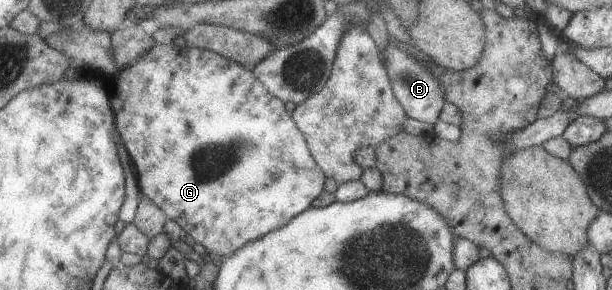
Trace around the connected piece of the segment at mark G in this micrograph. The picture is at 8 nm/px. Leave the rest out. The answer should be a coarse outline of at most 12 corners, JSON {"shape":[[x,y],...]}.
{"shape":[[156,43],[113,82],[144,196],[223,259],[327,175],[284,101]]}

